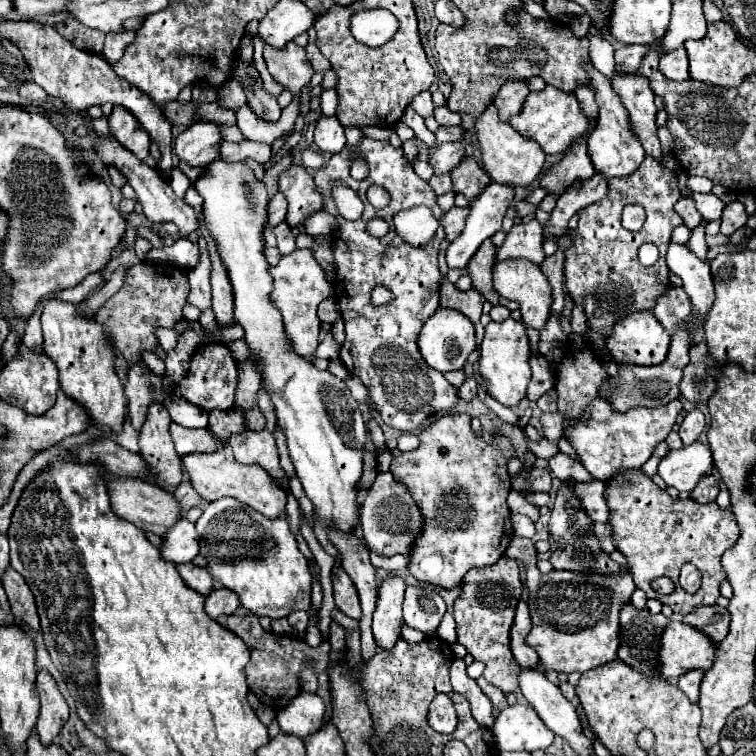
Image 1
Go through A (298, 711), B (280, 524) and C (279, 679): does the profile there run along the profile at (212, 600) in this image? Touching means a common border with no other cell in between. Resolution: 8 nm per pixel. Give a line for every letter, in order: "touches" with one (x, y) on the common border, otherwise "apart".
A: apart
B: touches (234, 592)
C: touches (223, 615)

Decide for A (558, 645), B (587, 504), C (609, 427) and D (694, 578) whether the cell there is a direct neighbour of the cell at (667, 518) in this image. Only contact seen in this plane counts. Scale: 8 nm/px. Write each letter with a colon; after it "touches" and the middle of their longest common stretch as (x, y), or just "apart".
A: touches (633, 580)
B: touches (605, 502)
C: touches (622, 469)
D: touches (699, 573)

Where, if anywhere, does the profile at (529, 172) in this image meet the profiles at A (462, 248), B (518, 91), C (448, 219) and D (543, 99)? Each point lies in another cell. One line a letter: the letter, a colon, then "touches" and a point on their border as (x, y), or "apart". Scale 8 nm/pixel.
A: touches (502, 183)
B: touches (498, 114)
C: apart
D: touches (527, 137)

